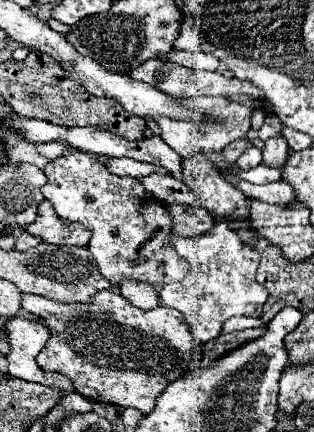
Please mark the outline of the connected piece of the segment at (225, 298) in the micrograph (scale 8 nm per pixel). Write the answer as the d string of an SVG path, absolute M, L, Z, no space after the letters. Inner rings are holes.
M216 222L216 226L198 240L172 236L172 244L196 270L178 284L164 284L160 290L160 304L182 312L200 342L216 338L222 324L232 316L260 318L268 290L256 282L256 268L261 258L257 248L243 244L235 231L222 222Z

